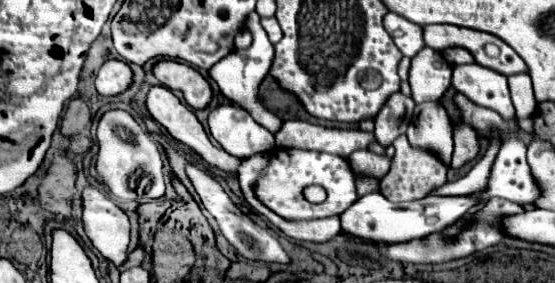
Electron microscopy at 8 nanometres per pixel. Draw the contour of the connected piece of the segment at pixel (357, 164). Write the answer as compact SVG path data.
M357 150L357 152L351 152L349 164L355 174L377 176L377 180L379 180L389 172L391 158L393 158L393 154L389 154L389 152L385 152L385 156L377 156L371 150Z

